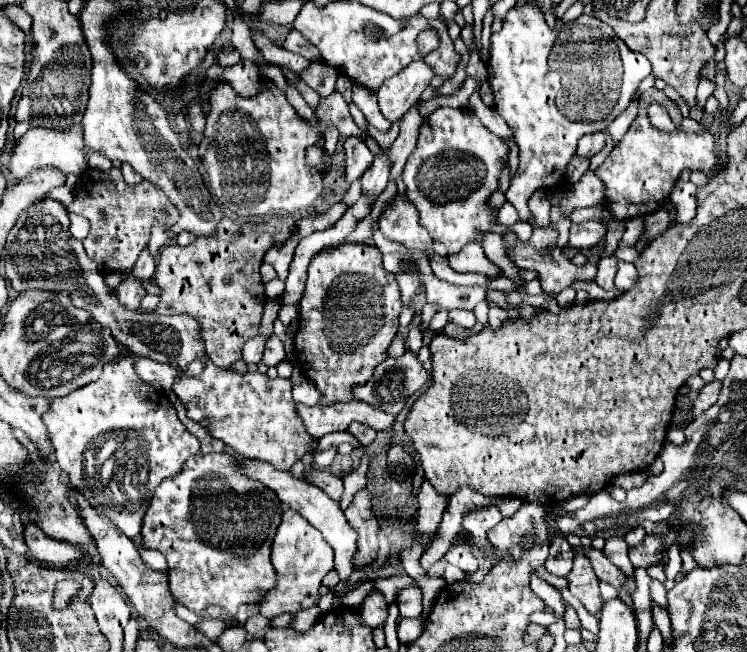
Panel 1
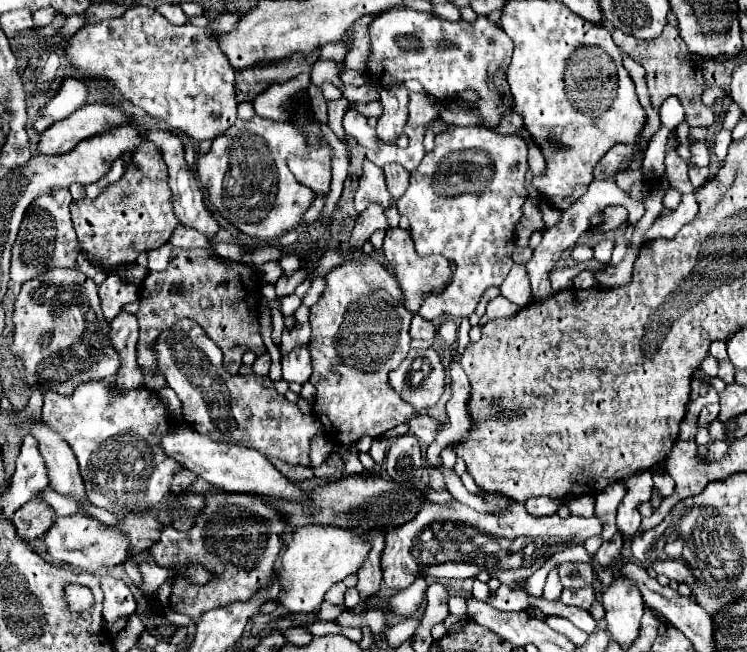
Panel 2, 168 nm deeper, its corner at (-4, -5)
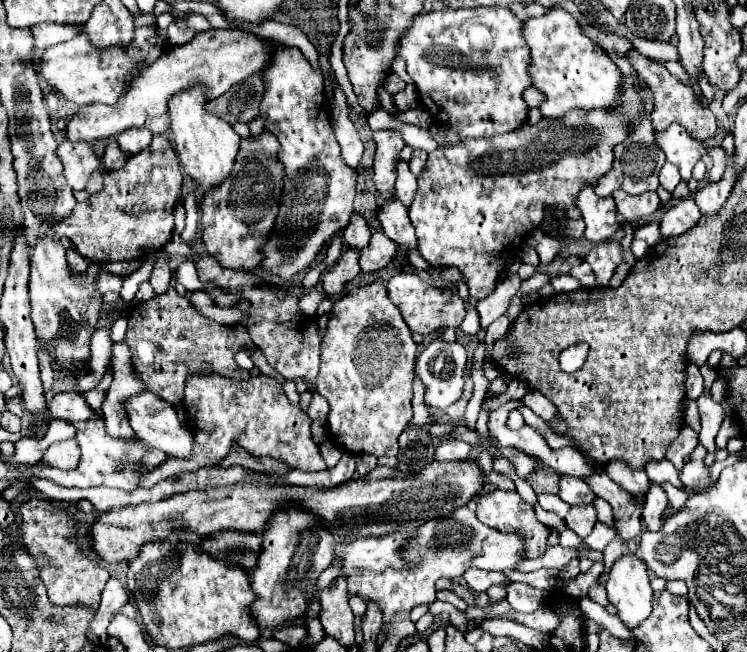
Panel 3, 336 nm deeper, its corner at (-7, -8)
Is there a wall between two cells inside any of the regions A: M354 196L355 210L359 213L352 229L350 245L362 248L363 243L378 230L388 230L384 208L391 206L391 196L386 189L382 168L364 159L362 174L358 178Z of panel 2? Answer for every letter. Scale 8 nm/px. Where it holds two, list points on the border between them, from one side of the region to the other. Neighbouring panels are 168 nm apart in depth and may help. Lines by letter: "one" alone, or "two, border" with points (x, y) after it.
A: two, border (383, 208), (375, 200), (372, 200), (360, 213)

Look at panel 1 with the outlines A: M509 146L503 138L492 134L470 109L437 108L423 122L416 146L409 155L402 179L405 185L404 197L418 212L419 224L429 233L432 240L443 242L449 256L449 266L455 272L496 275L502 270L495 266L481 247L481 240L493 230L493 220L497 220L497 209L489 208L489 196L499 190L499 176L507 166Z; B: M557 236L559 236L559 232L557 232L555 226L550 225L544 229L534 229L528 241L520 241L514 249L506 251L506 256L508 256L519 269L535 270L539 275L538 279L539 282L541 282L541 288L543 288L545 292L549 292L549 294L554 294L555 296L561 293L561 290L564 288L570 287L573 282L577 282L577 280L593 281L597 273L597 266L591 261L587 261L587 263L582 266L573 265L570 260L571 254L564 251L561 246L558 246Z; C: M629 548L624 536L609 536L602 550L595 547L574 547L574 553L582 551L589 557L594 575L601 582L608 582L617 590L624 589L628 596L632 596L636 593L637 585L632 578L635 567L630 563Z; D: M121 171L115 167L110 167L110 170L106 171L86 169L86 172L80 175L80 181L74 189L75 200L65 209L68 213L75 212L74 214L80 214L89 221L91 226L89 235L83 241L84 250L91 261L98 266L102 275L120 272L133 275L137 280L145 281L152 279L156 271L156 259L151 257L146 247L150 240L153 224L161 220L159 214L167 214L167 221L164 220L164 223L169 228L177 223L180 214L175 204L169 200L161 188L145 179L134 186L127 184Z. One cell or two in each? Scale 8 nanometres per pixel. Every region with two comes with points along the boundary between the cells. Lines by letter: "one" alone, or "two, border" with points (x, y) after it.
A: two, border (480, 243), (470, 242), (456, 253), (449, 255)
B: one
C: two, border (602, 550), (604, 555), (627, 578), (631, 577)
D: two, border (146, 247), (140, 252), (128, 273)

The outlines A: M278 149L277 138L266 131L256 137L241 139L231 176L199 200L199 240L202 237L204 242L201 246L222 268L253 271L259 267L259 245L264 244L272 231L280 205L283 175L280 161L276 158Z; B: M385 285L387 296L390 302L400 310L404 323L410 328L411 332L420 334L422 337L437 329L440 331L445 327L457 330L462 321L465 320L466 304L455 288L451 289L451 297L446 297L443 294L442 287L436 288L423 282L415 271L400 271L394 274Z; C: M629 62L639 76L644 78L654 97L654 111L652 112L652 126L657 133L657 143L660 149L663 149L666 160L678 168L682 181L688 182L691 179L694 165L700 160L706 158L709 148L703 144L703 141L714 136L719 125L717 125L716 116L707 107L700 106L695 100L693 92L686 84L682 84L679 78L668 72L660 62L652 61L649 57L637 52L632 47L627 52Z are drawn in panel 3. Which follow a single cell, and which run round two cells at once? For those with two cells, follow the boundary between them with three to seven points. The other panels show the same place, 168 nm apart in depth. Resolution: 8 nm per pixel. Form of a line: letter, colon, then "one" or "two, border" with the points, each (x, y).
A: one
B: one
C: two, border (658, 134), (674, 122), (688, 135), (702, 141)

